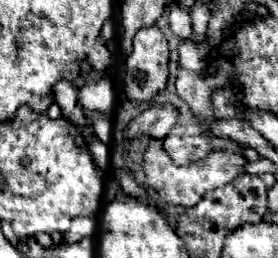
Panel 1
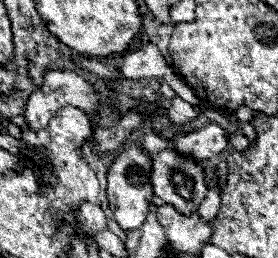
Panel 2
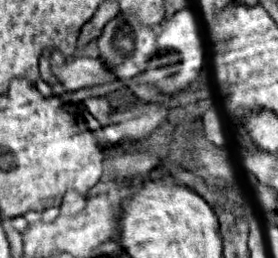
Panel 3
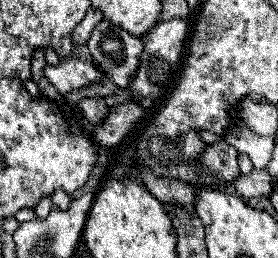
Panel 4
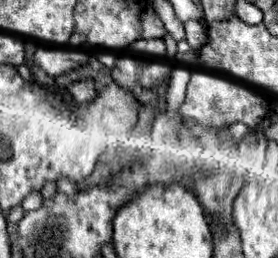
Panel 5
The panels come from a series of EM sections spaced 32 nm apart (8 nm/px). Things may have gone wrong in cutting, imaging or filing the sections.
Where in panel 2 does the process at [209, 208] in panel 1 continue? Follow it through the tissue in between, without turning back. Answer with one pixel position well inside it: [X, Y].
[7, 88]

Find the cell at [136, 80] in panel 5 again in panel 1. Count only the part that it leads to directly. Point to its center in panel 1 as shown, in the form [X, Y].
[148, 68]

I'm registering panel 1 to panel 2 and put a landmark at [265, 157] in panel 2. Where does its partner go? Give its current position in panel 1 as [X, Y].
[41, 63]

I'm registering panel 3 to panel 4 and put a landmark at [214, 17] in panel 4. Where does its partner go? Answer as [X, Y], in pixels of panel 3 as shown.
[217, 33]

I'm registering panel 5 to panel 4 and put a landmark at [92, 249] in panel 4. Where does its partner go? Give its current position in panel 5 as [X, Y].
[121, 256]

